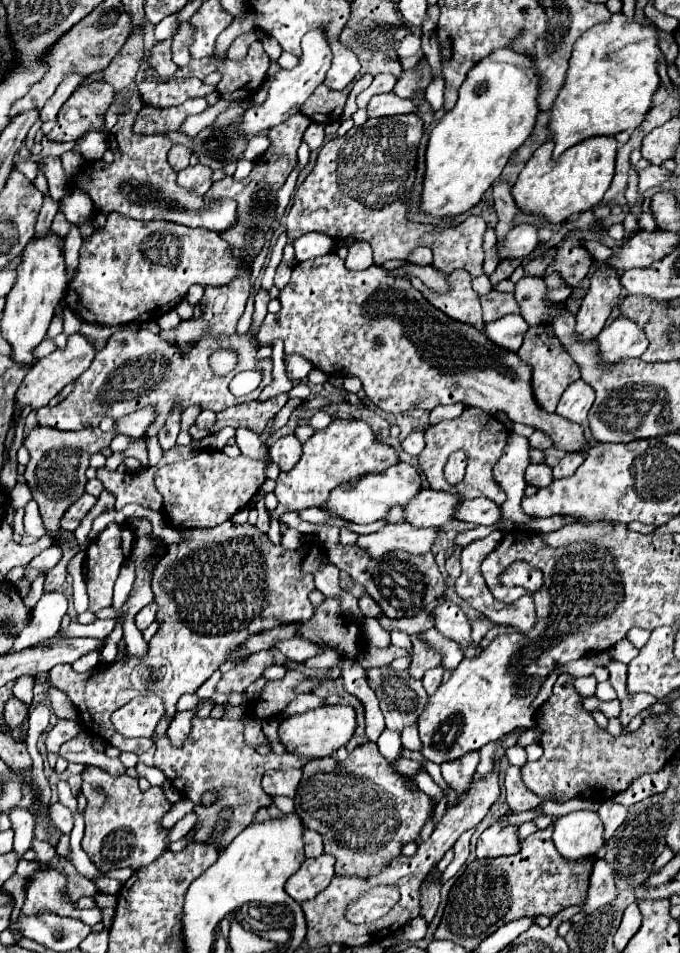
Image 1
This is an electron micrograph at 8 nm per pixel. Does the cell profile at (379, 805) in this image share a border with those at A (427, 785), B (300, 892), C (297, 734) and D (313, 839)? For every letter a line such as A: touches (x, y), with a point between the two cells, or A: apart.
A: touches (425, 793)
B: touches (334, 859)
C: touches (321, 757)
D: touches (320, 835)

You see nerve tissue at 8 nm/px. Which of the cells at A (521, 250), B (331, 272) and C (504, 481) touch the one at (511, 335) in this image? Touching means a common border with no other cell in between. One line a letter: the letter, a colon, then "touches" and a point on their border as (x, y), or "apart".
A: apart
B: touches (497, 343)
C: apart

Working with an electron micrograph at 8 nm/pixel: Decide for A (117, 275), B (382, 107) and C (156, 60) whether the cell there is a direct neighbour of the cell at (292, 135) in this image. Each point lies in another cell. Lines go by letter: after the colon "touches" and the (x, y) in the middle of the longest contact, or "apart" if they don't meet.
A: touches (229, 249)
B: apart
C: apart

